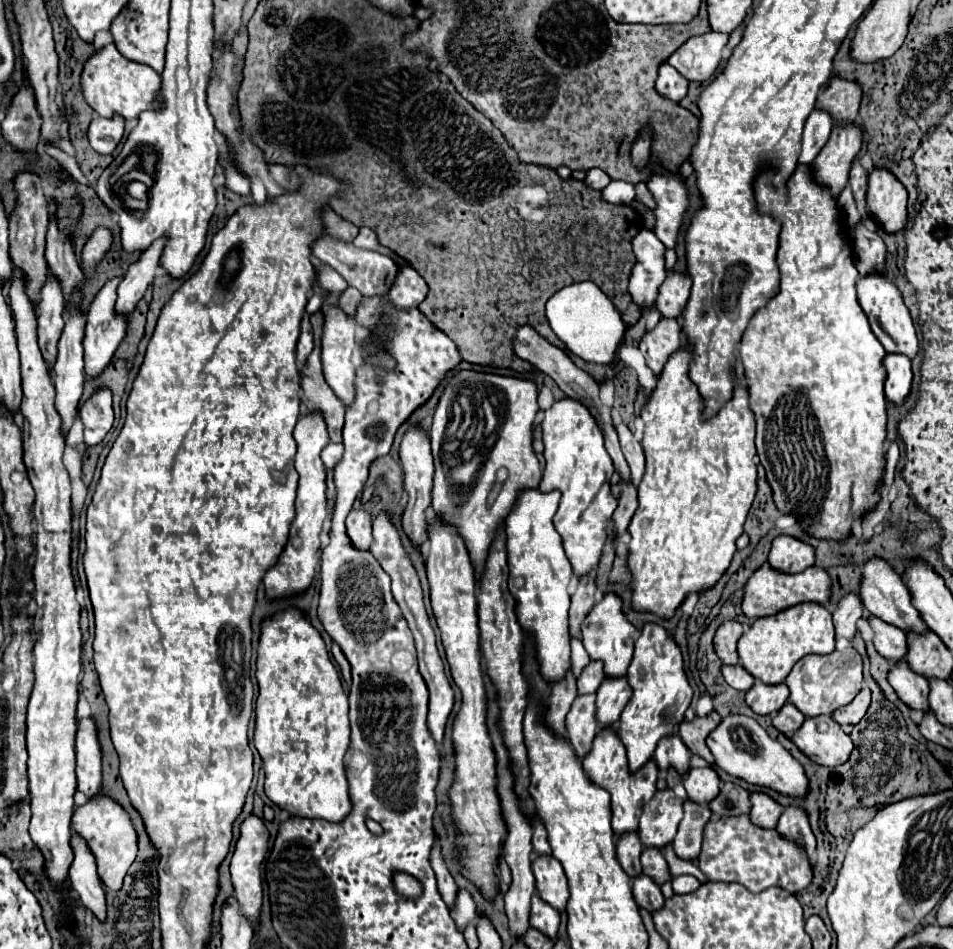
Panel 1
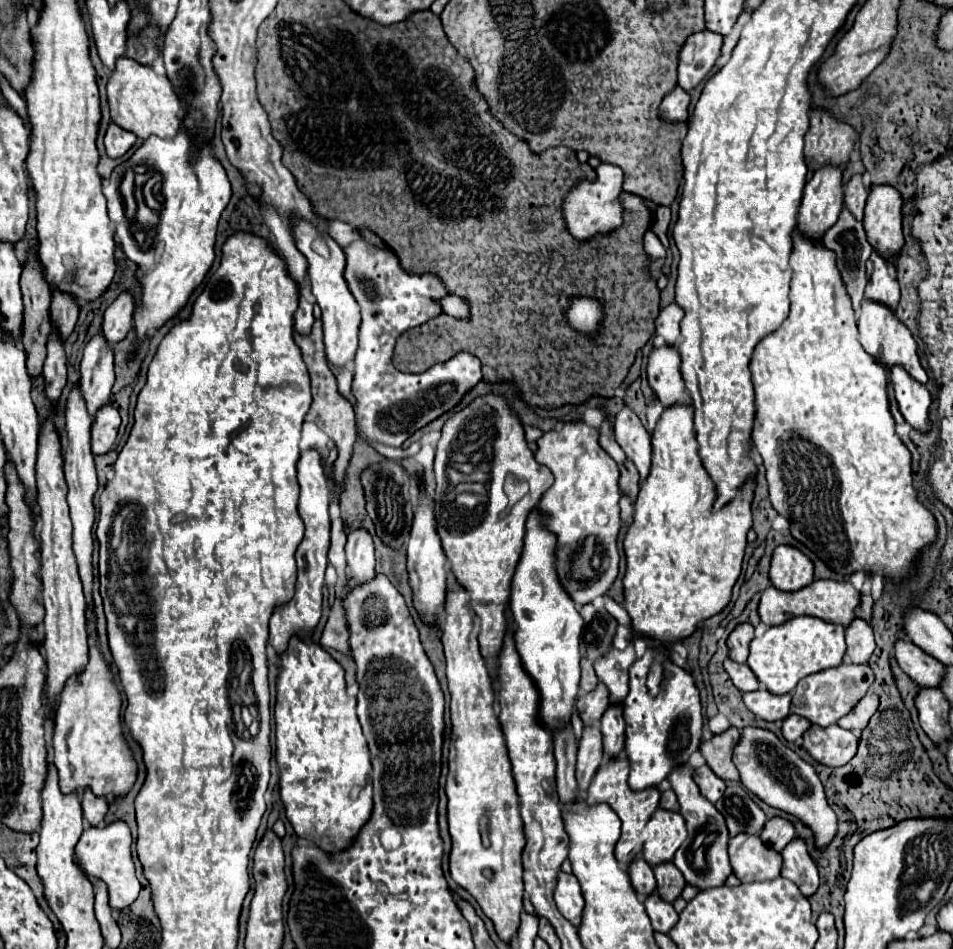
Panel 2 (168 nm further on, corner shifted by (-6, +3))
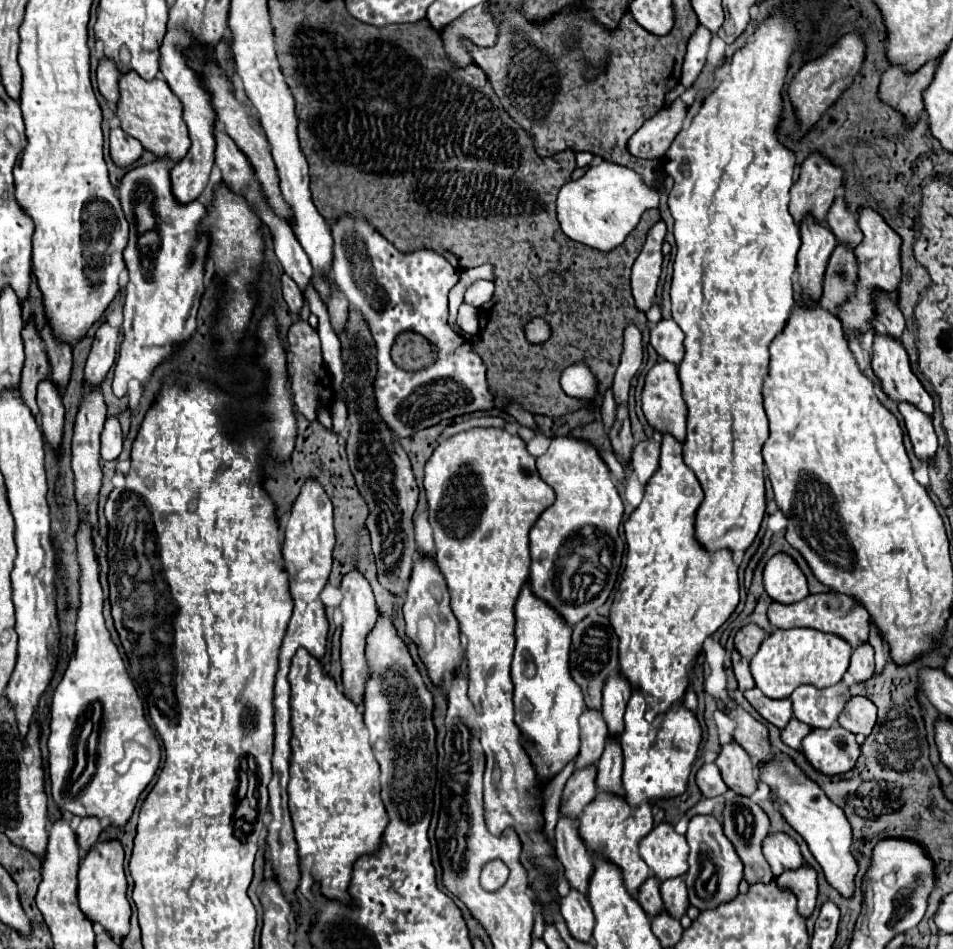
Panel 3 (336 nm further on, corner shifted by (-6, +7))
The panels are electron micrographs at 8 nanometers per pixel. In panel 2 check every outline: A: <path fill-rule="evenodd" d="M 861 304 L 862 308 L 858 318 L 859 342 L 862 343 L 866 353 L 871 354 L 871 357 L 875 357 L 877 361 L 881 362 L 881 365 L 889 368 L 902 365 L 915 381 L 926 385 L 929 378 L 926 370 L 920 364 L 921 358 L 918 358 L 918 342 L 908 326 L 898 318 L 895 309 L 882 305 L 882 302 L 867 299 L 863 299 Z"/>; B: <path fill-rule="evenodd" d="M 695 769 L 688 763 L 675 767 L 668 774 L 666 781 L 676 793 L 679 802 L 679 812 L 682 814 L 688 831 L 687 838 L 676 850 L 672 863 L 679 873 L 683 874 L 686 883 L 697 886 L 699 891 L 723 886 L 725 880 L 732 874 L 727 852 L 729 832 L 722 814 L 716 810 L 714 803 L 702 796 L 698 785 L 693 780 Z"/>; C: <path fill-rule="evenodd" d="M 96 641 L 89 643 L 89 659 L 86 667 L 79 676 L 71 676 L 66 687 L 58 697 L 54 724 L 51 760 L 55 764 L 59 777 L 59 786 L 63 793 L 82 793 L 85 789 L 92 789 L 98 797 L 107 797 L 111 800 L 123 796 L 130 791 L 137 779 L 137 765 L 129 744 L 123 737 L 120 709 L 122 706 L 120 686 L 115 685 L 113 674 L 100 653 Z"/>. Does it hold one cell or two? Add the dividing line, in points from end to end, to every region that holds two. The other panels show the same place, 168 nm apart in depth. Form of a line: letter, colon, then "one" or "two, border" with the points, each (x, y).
A: one
B: one
C: one

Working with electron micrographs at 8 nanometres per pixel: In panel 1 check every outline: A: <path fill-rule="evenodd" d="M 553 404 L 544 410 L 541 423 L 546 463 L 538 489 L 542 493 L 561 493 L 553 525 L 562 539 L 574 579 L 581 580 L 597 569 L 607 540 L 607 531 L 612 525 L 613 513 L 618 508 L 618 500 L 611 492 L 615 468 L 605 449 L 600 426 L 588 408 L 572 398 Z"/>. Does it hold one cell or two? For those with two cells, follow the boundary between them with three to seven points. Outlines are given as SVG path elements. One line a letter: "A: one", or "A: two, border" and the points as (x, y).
A: one

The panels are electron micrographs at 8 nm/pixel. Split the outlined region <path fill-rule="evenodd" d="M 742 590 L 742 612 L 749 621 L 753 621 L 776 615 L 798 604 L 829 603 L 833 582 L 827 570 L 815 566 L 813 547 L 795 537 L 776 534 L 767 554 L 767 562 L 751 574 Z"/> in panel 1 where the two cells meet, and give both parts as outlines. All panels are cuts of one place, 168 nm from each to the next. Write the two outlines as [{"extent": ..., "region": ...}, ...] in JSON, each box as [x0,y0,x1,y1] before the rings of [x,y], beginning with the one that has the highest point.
[{"extent":[767,534,815,575],"region":[[[776,534],[771,542],[767,562],[775,572],[793,575],[815,566],[815,551],[808,543],[792,536]]]},{"extent":[741,562,833,621],"region":[[[768,562],[757,568],[748,578],[743,590],[741,604],[744,616],[753,621],[763,617],[770,617],[781,613],[784,609],[794,607],[798,604],[819,604],[829,603],[833,594],[833,582],[827,570],[812,566],[805,569],[803,573],[789,575],[775,572]]]}]

